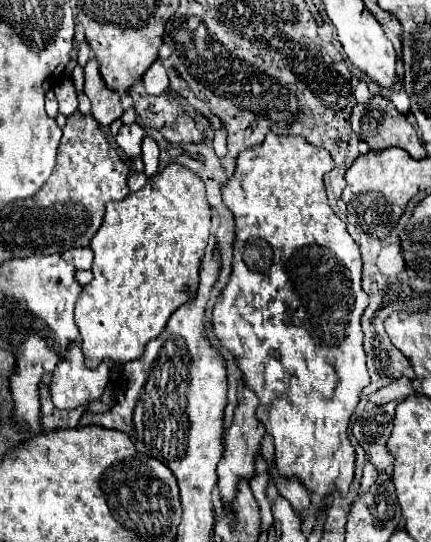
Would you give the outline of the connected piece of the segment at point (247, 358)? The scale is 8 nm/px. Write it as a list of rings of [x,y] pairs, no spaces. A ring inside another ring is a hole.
[[[267,134],[265,142],[253,148],[247,148],[239,152],[235,172],[229,176],[229,182],[221,186],[223,202],[225,206],[233,212],[235,218],[235,244],[233,244],[233,266],[231,266],[231,276],[221,294],[217,296],[217,302],[213,306],[213,330],[215,336],[219,338],[221,346],[227,348],[235,356],[237,368],[243,372],[245,386],[251,388],[257,398],[259,398],[259,408],[257,408],[257,418],[261,418],[267,434],[273,436],[275,442],[275,468],[279,470],[281,478],[297,478],[311,494],[311,504],[307,510],[299,512],[299,518],[305,520],[307,516],[317,516],[329,502],[333,494],[347,494],[351,480],[353,480],[353,468],[355,468],[355,450],[347,438],[347,426],[349,418],[355,412],[359,404],[359,394],[361,390],[369,384],[369,372],[365,366],[365,350],[363,350],[363,330],[361,330],[361,316],[365,308],[369,306],[369,296],[361,286],[361,252],[359,244],[349,236],[345,230],[345,222],[335,216],[331,210],[327,196],[325,196],[325,186],[323,186],[323,176],[327,170],[331,170],[333,158],[325,148],[313,146],[307,142],[303,136],[279,136],[279,134]]]

